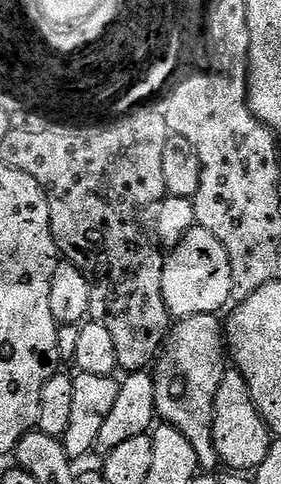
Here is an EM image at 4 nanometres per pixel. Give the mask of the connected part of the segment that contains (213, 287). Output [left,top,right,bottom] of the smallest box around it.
[162,226,234,317]

